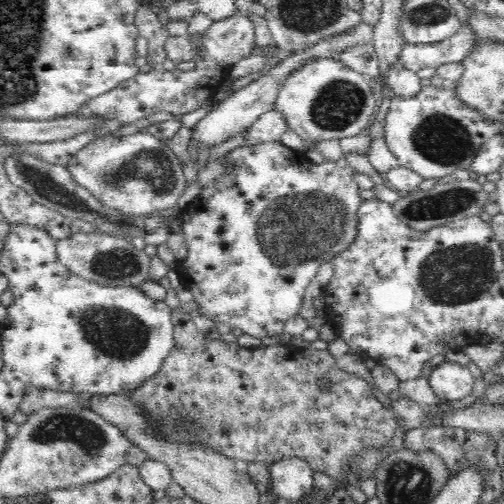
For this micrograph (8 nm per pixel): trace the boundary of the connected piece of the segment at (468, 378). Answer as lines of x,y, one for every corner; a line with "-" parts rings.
444,361
432,368
429,385
436,398
452,402
462,400
472,394
475,378
468,365

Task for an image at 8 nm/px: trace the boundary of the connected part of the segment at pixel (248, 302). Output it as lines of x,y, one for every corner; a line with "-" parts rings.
281,141
256,144
252,148
248,146
231,148
221,158
219,165
220,174
202,186
196,197
179,213
177,233
182,237
186,256
184,256
184,260
177,262
175,270
181,284
193,294
198,314
214,321
218,327
222,329
240,328
244,333
260,338
282,335
286,321
300,312
300,308
304,304
304,292
306,292
310,281
316,276
318,268
322,264
330,263
334,258
340,257
340,254
343,254
344,250
348,250
356,240
359,210
360,206
364,204
364,197
360,194
360,184
356,182
360,171
348,162
348,157
345,155
338,160
325,158
321,164
314,164
305,154
290,150

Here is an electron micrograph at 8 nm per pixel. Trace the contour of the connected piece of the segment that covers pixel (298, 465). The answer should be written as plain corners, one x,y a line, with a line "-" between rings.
285,457
269,465
268,488
277,500
298,502
314,484
314,471
300,458

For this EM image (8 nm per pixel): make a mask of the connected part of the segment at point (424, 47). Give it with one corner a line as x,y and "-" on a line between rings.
462,26
455,36
432,44
412,44
406,42
399,57
399,65
404,70
416,74
422,68
436,68
444,63
460,62
473,46
476,36

